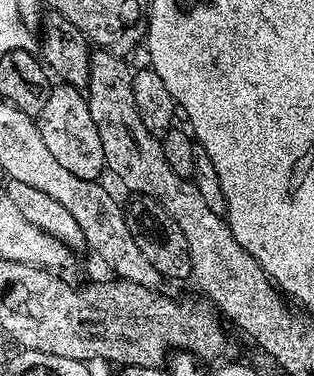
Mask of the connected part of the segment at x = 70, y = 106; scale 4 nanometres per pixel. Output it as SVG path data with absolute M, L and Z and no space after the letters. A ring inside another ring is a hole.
M64 83L54 84L47 95L47 104L35 120L39 135L43 135L43 143L51 150L51 155L55 155L60 165L71 171L71 175L79 175L79 179L97 181L100 173L106 172L103 139L99 139L95 119L91 119L89 103L82 90Z

